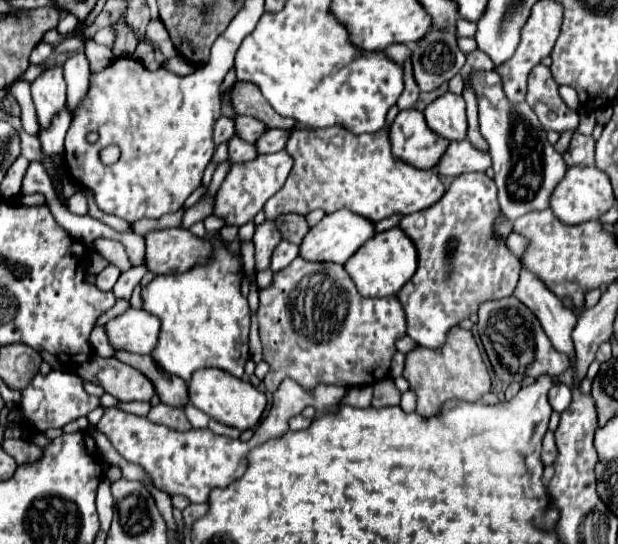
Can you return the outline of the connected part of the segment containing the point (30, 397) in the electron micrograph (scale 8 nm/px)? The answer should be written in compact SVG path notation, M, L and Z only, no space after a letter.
M50 371L46 377L36 375L30 387L22 391L22 403L20 409L24 413L24 423L34 425L34 429L44 431L50 427L64 427L66 423L86 415L88 411L100 407L100 399L92 397L84 391L84 381L68 371Z

